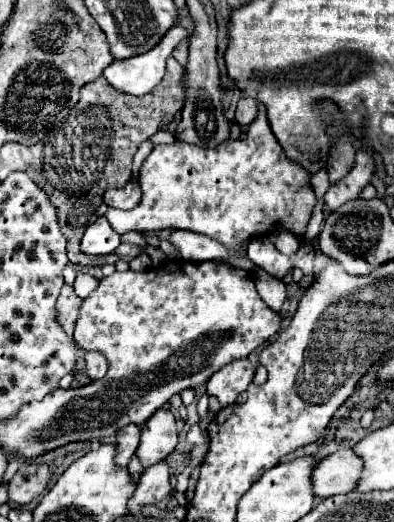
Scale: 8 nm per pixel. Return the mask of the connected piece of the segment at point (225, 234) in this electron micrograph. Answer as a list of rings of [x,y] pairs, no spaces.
[[[258,110],[258,118],[250,124],[244,140],[226,140],[212,150],[188,146],[184,142],[154,146],[152,154],[146,158],[138,174],[138,184],[142,188],[140,206],[128,212],[108,208],[104,216],[112,224],[112,228],[122,234],[130,230],[190,230],[224,242],[224,246],[232,246],[232,250],[244,254],[252,238],[266,236],[274,230],[274,226],[282,226],[292,232],[302,232],[308,226],[312,208],[316,206],[316,196],[310,182],[306,182],[306,176],[308,172],[300,170],[296,162],[288,162],[282,146],[276,142],[276,136],[268,126],[268,120],[264,118],[264,110]]]

